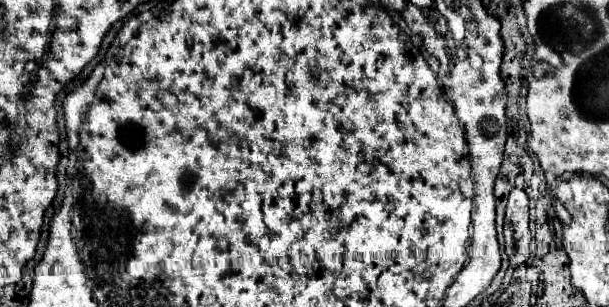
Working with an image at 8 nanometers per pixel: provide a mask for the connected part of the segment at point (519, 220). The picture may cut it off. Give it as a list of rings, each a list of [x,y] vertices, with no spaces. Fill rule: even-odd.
[[[513,189],[505,211],[505,253],[509,255],[509,269],[503,277],[501,291],[509,285],[511,273],[517,265],[525,263],[529,257],[529,197],[523,189]]]

